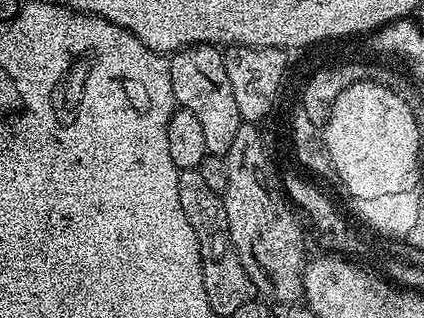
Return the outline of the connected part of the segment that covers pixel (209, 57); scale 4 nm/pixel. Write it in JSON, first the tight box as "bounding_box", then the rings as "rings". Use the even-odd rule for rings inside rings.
{"bounding_box":[170,42,241,156],"rings":[[[202,42],[196,46],[186,46],[170,55],[173,96],[182,109],[193,112],[205,136],[205,148],[209,154],[223,156],[233,143],[241,119],[237,112],[237,100],[233,100],[233,87],[229,85],[229,76],[225,73],[223,50]]]}

